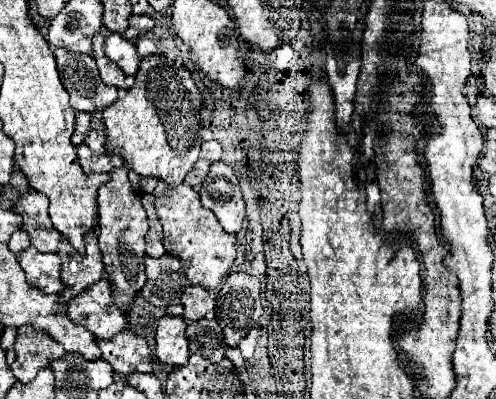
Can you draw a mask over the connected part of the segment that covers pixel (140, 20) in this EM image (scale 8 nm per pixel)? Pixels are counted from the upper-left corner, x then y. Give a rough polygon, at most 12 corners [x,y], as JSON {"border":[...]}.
{"border":[[132,16],[126,38],[146,34],[154,28],[154,18]]}

